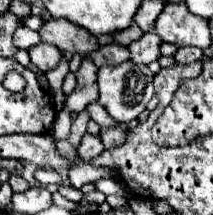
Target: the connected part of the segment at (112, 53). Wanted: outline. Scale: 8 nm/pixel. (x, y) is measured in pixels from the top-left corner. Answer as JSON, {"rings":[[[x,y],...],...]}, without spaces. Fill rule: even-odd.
{"rings":[[[112,43],[112,45],[104,45],[104,47],[100,47],[98,51],[90,53],[88,57],[96,63],[96,67],[102,67],[102,65],[106,65],[106,63],[114,63],[114,65],[118,65],[118,63],[130,59],[128,49],[122,47],[122,45],[116,45],[116,43]]]}

